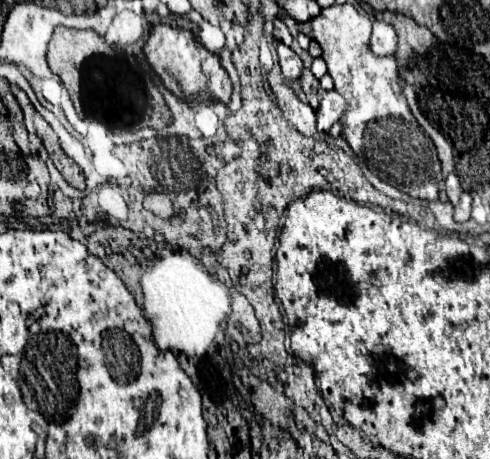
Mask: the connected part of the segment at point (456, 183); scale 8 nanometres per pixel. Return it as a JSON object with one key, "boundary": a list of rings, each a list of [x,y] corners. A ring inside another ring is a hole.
{"boundary":[[[452,174],[452,176],[446,178],[446,194],[448,194],[448,200],[452,202],[452,206],[456,206],[456,204],[458,204],[458,198],[460,198],[460,194],[462,194],[460,180],[458,180],[456,174]]]}

